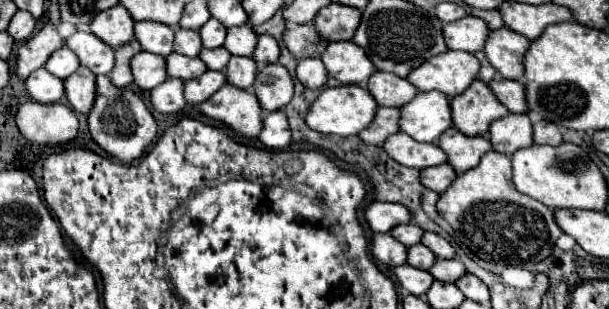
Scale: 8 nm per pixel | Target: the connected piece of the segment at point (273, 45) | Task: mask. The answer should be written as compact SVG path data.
M271 34L259 36L259 44L257 44L255 52L253 52L253 58L257 60L257 64L277 62L279 54L281 54L281 46L279 46L279 42Z

